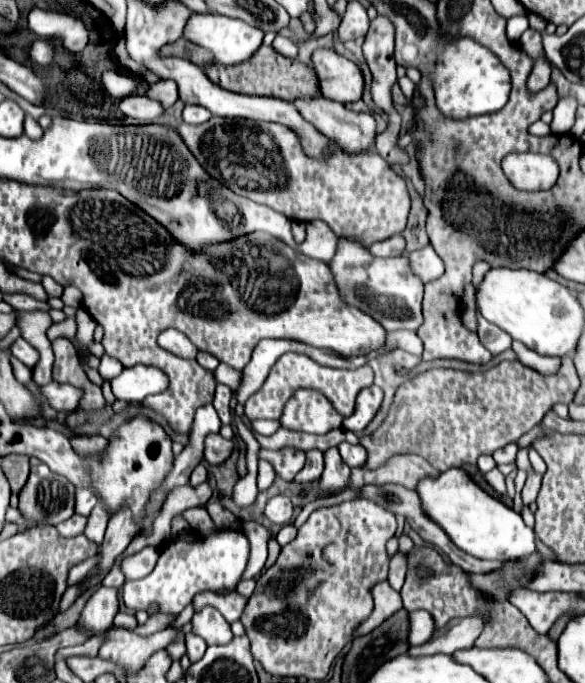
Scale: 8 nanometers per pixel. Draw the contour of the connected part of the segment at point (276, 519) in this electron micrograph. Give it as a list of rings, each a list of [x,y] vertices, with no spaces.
[[[277,495],[269,501],[269,513],[267,517],[271,519],[271,523],[279,523],[279,525],[287,525],[291,521],[291,513],[293,513],[293,505],[289,501],[289,497],[285,495]]]

